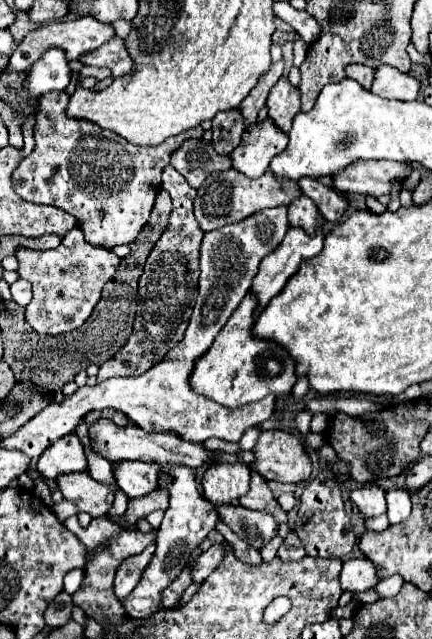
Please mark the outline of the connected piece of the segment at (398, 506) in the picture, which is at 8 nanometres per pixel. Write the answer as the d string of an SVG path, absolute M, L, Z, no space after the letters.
M391 490L387 492L387 516L391 524L399 524L411 514L411 500L407 490Z

